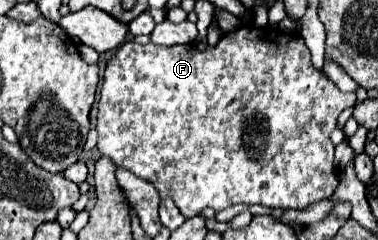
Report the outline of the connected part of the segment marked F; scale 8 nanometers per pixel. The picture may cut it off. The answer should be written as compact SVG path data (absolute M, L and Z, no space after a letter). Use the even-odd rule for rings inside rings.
M243 24L241 28L227 32L221 36L219 44L215 48L207 48L205 52L199 52L195 44L189 46L157 46L157 44L135 44L127 42L123 44L113 58L107 62L103 84L101 84L101 100L99 100L99 114L97 114L97 132L99 132L99 152L107 158L111 158L117 166L133 172L135 176L153 182L153 186L159 190L161 198L171 198L181 214L185 218L199 216L203 208L211 206L213 210L223 210L233 204L261 204L267 208L295 208L305 210L307 206L329 200L339 184L337 168L333 162L335 146L329 140L331 130L337 126L337 116L349 108L355 106L355 94L353 92L341 92L327 76L317 72L311 64L311 54L303 42L303 38L297 32L279 32L275 28L255 28L251 24Z

